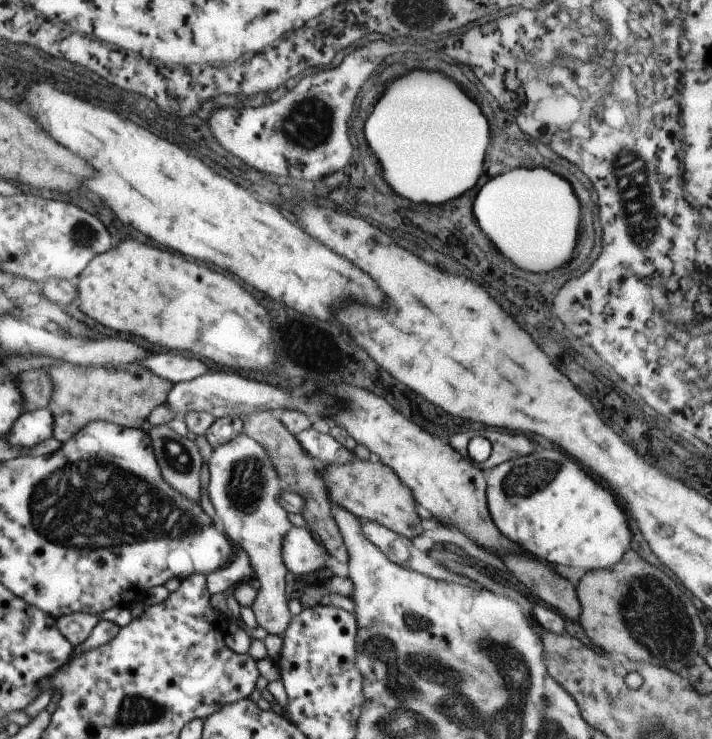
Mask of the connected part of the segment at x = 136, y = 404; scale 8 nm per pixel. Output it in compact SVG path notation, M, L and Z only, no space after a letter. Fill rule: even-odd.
M62 362L48 367L48 372L54 376L57 385L53 403L49 406L57 417L55 437L63 443L72 440L96 420L116 422L126 428L142 428L152 412L166 402L168 392L174 386L143 363L107 367Z

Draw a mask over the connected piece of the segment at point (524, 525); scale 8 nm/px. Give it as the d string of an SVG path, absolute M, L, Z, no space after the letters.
M538 450L488 472L490 516L502 536L518 540L525 554L553 567L562 564L588 572L614 567L626 556L630 530L616 500L560 450Z

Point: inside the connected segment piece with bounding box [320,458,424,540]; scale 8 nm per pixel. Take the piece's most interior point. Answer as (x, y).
(372, 491)

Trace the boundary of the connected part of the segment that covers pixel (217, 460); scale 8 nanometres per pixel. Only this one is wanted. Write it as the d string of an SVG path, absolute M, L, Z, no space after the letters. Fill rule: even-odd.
M244 433L213 449L206 462L209 468L207 490L217 518L222 520L226 536L248 554L260 584L251 607L257 626L264 628L268 634L283 637L293 620L288 609L289 589L284 579L288 569L283 558L283 545L294 524L288 519L288 510L278 504L280 494L286 490L281 484L280 472L274 468L264 446Z

